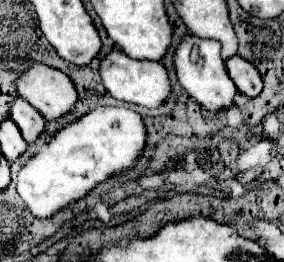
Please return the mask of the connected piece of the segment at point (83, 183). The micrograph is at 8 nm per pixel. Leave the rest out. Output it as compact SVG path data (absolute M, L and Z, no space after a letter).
M99 106L57 130L51 140L21 166L17 174L17 192L37 218L49 218L85 196L109 174L133 166L143 146L145 124L137 112L121 106Z

